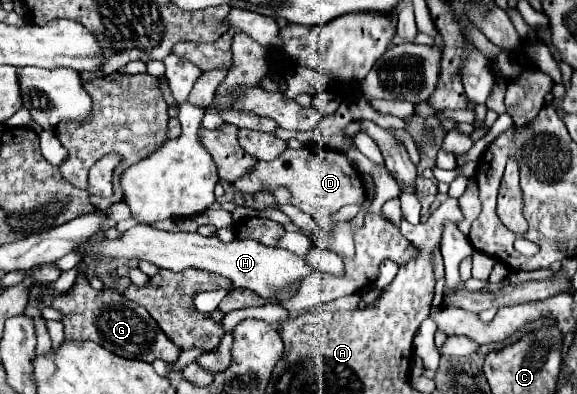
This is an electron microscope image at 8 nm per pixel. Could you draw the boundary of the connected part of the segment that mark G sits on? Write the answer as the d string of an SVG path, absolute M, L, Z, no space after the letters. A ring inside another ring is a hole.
M78 275L76 287L64 297L40 295L40 301L64 313L64 331L68 341L94 341L114 355L120 355L124 359L138 359L146 363L152 363L154 359L176 361L182 353L182 349L176 347L164 335L164 331L154 323L154 319L144 307L124 299L120 293L112 289L104 289L104 291L92 289L82 275Z

